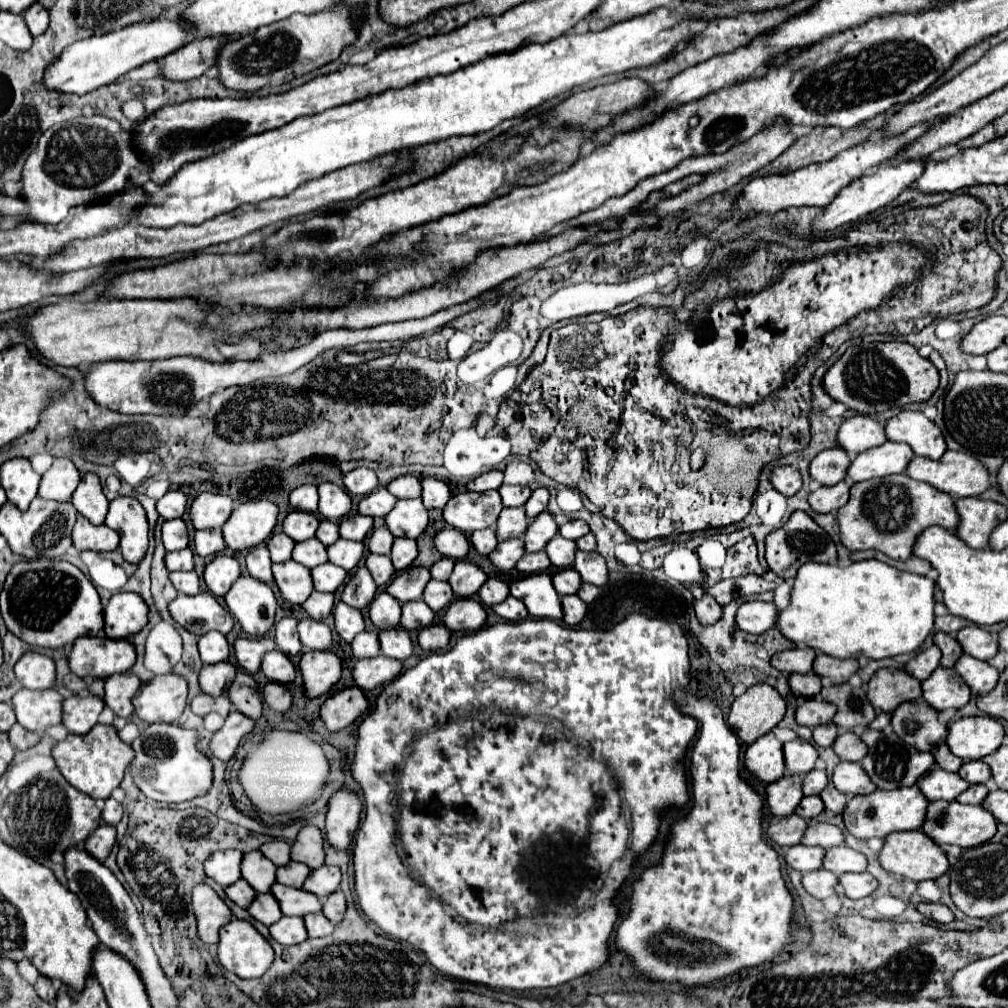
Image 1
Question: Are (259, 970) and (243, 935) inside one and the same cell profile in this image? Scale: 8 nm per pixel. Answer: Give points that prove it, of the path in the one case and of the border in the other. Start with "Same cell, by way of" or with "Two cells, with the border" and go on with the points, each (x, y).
Same cell, by way of (261, 949)

